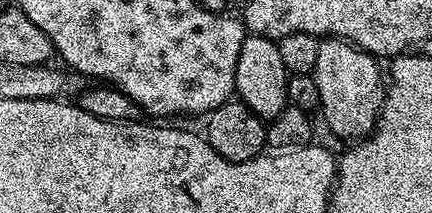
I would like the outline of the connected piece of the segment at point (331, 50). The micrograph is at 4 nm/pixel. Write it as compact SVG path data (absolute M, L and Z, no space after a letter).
M325 37L321 41L311 76L314 84L318 84L318 114L324 117L330 133L340 138L363 140L376 129L386 97L386 82L380 79L379 65L381 63L368 51L342 38Z

